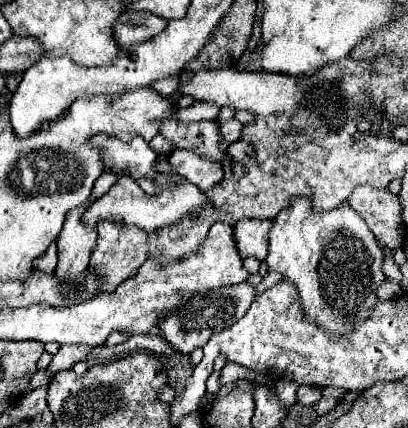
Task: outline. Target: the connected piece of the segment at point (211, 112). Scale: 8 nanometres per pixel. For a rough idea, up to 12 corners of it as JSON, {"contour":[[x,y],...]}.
{"contour":[[195,102],[185,110],[177,110],[183,122],[215,120],[219,106]]}

